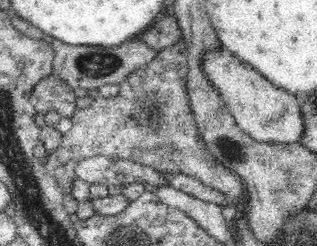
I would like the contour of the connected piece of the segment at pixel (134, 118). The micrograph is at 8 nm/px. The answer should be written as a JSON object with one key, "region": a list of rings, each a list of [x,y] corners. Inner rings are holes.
{"region":[[[183,39],[175,42],[173,46],[161,49],[155,58],[145,66],[130,72],[118,85],[119,94],[115,98],[103,98],[101,96],[93,99],[87,108],[76,108],[71,116],[72,127],[69,132],[62,135],[62,141],[51,154],[47,153],[45,169],[57,179],[57,184],[63,191],[63,204],[65,210],[71,216],[76,212],[77,201],[71,196],[71,183],[75,179],[75,169],[81,160],[95,156],[119,157],[133,161],[143,166],[150,166],[162,173],[186,174],[200,180],[203,184],[222,192],[231,200],[237,200],[245,193],[244,182],[236,172],[225,168],[206,149],[196,122],[189,101],[189,92],[186,86],[186,74],[188,73],[187,44]],[[154,107],[158,114],[147,117],[147,112]]]}

